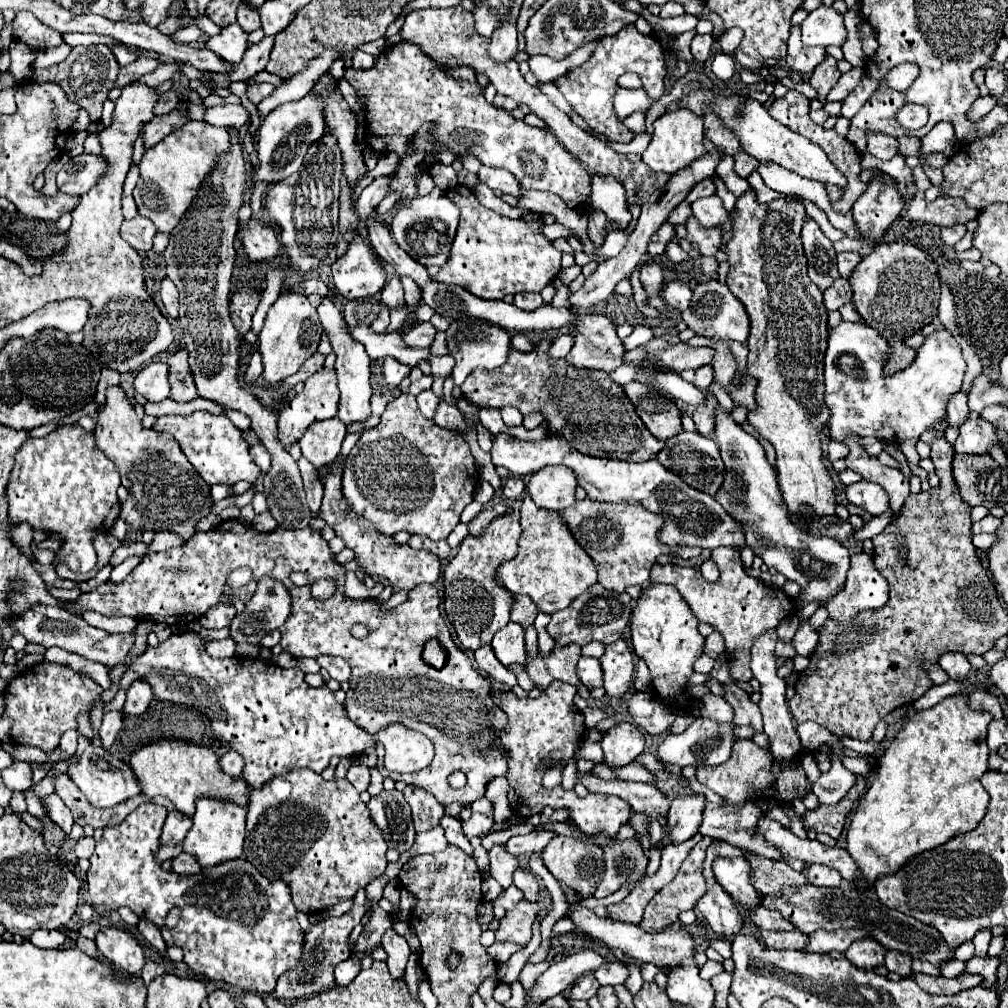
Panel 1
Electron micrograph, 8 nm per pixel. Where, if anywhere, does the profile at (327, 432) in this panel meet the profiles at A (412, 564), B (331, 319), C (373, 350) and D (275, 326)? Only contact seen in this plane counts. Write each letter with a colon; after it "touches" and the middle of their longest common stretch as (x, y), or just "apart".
A: touches (331, 463)
B: touches (341, 420)
C: apart
D: apart

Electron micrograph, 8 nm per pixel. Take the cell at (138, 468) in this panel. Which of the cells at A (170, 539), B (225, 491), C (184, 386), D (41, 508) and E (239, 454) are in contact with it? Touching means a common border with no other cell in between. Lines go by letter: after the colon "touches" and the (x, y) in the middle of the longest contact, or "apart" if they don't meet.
A: touches (173, 532)
B: touches (210, 493)
C: apart
D: touches (107, 458)
E: touches (183, 454)

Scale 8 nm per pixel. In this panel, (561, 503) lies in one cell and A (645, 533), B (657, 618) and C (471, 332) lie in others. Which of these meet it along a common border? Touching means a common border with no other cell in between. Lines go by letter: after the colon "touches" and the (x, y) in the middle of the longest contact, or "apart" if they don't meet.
A: touches (567, 507)
B: apart
C: apart

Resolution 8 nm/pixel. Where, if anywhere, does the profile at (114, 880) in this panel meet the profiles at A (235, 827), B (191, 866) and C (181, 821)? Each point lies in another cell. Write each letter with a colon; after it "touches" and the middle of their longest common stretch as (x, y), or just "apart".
A: touches (222, 861)
B: touches (186, 874)
C: touches (162, 828)

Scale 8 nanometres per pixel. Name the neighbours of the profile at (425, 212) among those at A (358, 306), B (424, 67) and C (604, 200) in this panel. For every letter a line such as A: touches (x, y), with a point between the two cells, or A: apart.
A: apart
B: touches (410, 198)
C: apart

